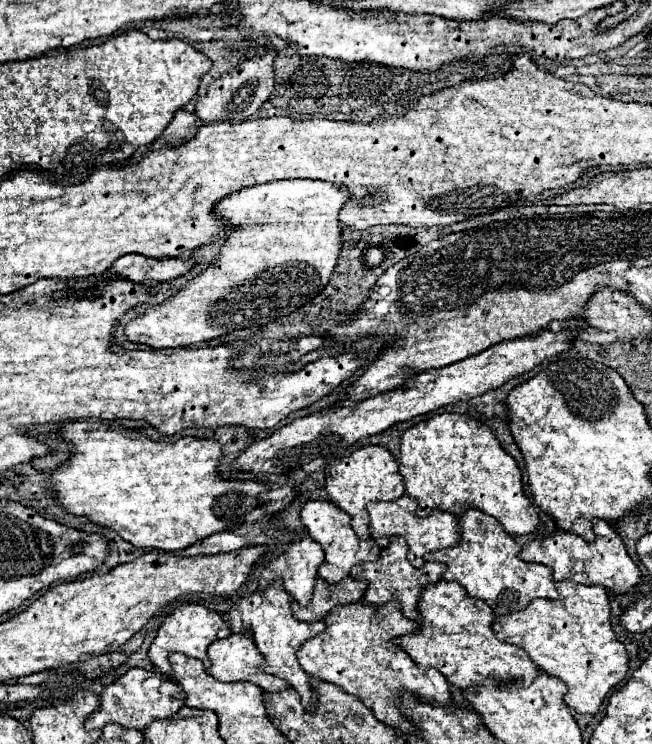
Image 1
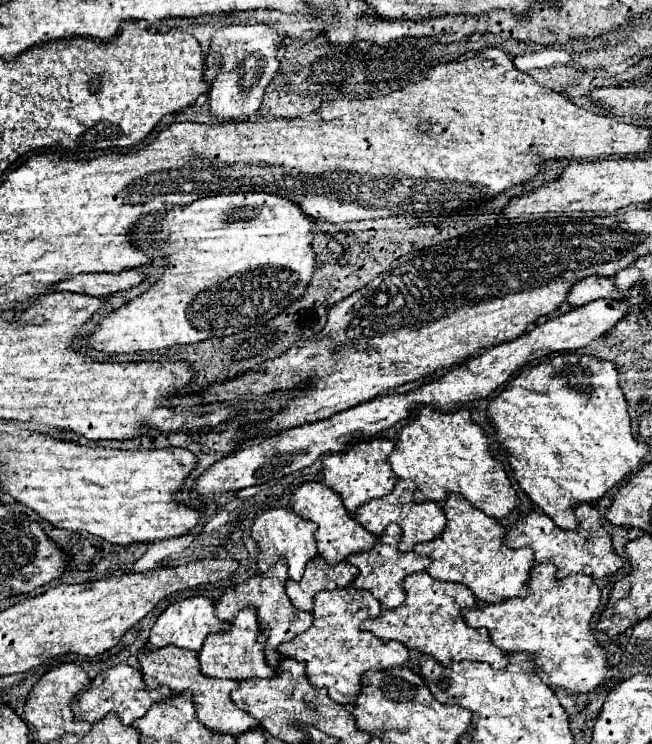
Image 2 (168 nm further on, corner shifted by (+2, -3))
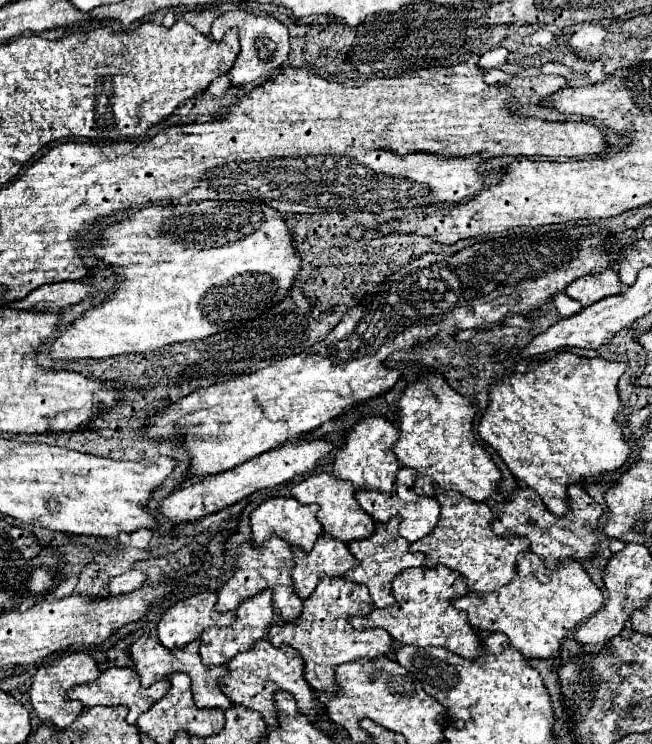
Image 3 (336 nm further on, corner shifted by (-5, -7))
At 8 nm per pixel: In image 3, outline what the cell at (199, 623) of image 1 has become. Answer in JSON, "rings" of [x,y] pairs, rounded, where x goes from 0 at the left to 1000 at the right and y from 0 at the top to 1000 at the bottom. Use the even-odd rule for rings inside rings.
{"rings":[[[317,794],[259,816],[241,840],[244,862],[265,875],[305,859],[321,843],[351,843],[360,824],[336,824],[330,810],[333,797]]]}

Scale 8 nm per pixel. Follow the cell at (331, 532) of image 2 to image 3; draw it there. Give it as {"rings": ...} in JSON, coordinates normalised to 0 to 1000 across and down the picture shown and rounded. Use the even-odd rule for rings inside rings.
{"rings":[[[489,636],[489,638],[477,638],[468,647],[462,647],[459,652],[452,652],[446,665],[459,676],[471,676],[471,679],[486,676],[489,679],[486,695],[489,695],[489,703],[495,706],[495,714],[505,716],[517,727],[535,730],[541,724],[566,724],[566,719],[572,719],[572,714],[575,714],[575,700],[548,676],[544,660],[535,647],[520,647],[505,636]]]}

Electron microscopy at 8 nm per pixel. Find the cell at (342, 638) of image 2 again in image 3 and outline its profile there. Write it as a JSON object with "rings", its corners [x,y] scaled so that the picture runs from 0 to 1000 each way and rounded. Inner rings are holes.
{"rings":[[[495,776],[492,784],[486,786],[486,792],[465,808],[465,824],[462,832],[456,832],[456,837],[443,840],[443,837],[422,837],[416,845],[425,845],[428,856],[437,859],[449,872],[456,872],[468,888],[468,913],[471,918],[486,929],[486,931],[517,931],[517,918],[514,918],[514,897],[523,891],[535,891],[535,888],[548,888],[548,886],[578,886],[581,880],[590,883],[603,883],[606,878],[606,862],[603,856],[590,848],[590,845],[560,845],[560,848],[548,848],[535,840],[535,829],[560,829],[572,821],[572,805],[563,794],[560,786],[548,786],[541,781],[532,781],[526,776],[520,778],[505,778]]]}

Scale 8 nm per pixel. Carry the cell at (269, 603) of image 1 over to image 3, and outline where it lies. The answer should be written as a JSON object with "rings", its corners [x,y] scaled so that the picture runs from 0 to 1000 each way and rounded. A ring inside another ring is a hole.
{"rings":[[[425,722],[410,724],[400,735],[394,733],[373,733],[370,735],[370,746],[367,746],[367,765],[363,770],[339,789],[336,794],[336,808],[333,808],[333,821],[339,824],[351,824],[351,821],[363,821],[363,816],[376,808],[385,805],[388,800],[397,800],[406,792],[416,792],[419,797],[419,813],[428,824],[428,829],[440,837],[452,837],[462,829],[462,816],[465,808],[452,800],[449,794],[449,781],[446,781],[446,765],[449,765],[449,741],[446,735]]]}

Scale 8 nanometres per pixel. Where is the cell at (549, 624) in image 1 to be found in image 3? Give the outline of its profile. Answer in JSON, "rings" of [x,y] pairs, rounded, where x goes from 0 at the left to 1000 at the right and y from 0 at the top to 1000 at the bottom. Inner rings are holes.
{"rings":[[[814,741],[793,749],[793,778],[759,797],[716,797],[695,805],[695,816],[716,821],[719,837],[735,851],[775,851],[784,867],[808,886],[848,886],[860,878],[860,864],[870,848],[900,835],[925,816],[925,794],[906,781],[891,757],[860,751],[854,765],[839,765],[836,757]]]}

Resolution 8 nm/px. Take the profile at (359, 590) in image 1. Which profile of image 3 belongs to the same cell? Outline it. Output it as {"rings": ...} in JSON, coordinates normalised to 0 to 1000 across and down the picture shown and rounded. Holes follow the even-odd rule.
{"rings":[[[502,716],[486,724],[471,746],[449,735],[449,754],[449,789],[462,805],[471,805],[498,773],[526,776],[535,765],[548,762],[548,751],[535,743],[532,733]]]}

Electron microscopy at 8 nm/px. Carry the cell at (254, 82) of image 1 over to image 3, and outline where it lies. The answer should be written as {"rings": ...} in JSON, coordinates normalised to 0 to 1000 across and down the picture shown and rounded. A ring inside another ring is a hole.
{"rings":[[[363,12],[351,15],[327,28],[324,52],[339,55],[351,39],[363,39],[367,58],[370,58],[370,69],[357,85],[357,93],[351,93],[351,98],[348,98],[354,114],[385,112],[403,101],[419,98],[419,93],[428,93],[437,85],[437,79],[443,74],[443,42],[422,23],[391,23],[376,15],[363,15]]]}

